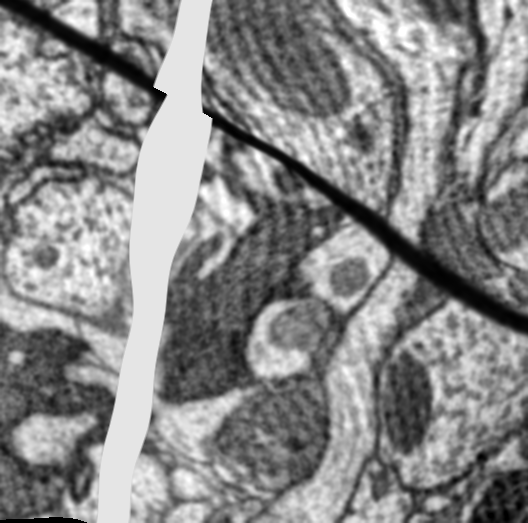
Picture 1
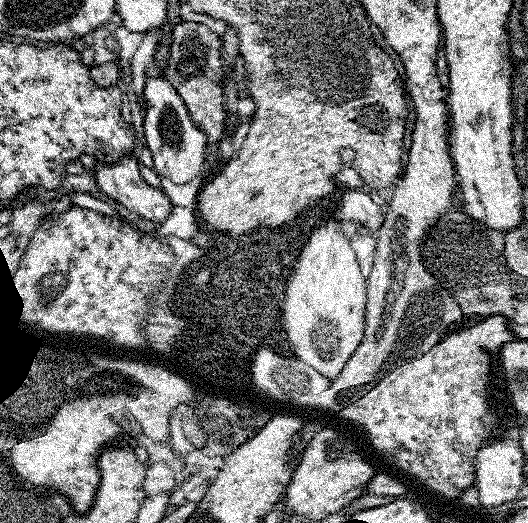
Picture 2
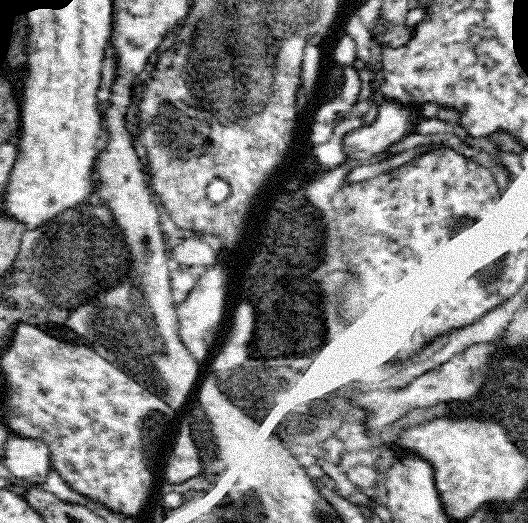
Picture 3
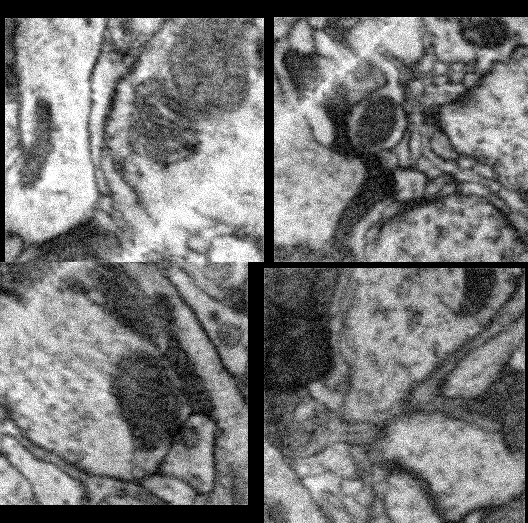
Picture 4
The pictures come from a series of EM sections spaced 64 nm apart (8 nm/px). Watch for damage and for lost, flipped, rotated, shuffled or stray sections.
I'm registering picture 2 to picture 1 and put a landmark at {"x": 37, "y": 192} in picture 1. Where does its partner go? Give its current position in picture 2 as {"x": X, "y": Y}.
{"x": 62, "y": 217}

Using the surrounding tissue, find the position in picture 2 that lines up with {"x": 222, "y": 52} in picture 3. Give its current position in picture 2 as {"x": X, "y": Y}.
{"x": 338, "y": 50}

